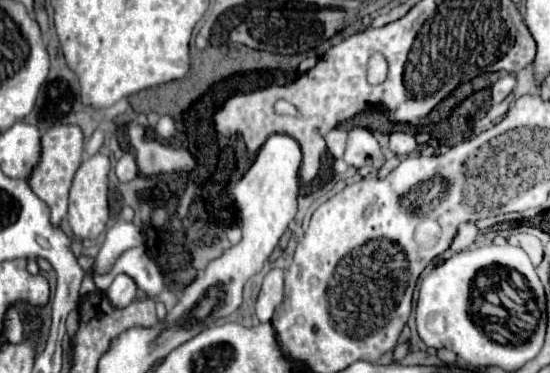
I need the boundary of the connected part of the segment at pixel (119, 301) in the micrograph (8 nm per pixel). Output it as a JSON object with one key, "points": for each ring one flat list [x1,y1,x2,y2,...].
{"points":[[117,275,111,283,111,287,105,291,105,297,117,309,127,307,135,299,135,295,137,295,137,285,127,275]]}

